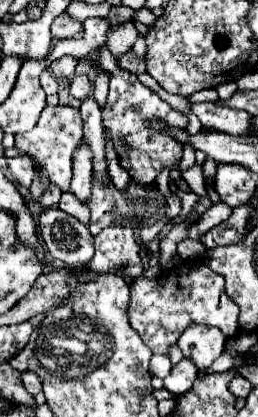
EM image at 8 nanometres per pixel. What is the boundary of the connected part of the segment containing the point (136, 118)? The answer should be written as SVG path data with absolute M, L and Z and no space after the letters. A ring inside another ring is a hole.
M107 45L97 47L97 63L99 63L99 67L109 69L109 73L111 73L109 97L107 97L107 105L103 109L103 123L105 123L103 127L109 129L109 133L113 135L115 151L119 153L121 165L131 173L131 177L149 185L157 179L157 175L165 167L171 167L173 163L177 163L181 159L183 149L181 149L179 141L171 139L169 135L159 135L159 131L151 131L149 127L145 127L145 121L159 117L159 119L163 119L163 121L167 121L175 127L187 127L187 119L179 111L169 107L157 93L147 89L137 79L137 75L131 75L131 73L119 69ZM123 145L127 145L131 149L125 149Z

